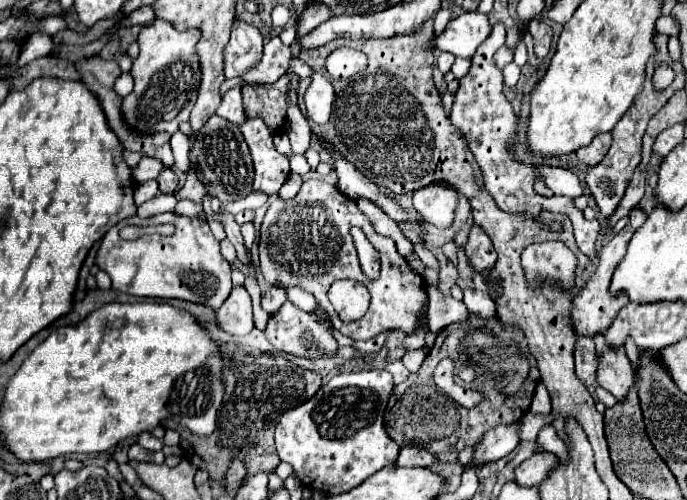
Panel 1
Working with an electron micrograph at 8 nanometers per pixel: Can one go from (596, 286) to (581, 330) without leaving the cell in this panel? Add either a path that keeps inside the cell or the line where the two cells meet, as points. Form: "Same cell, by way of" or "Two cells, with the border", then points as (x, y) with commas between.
Same cell, by way of (593, 306)

